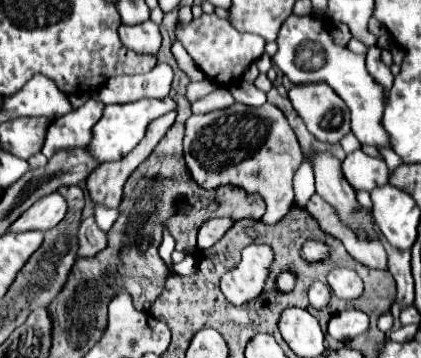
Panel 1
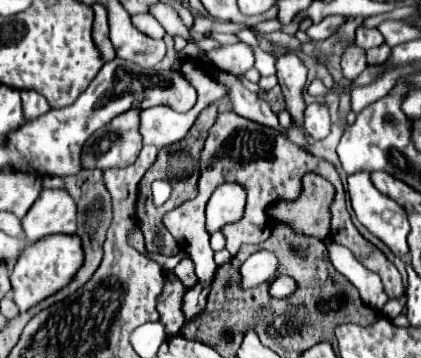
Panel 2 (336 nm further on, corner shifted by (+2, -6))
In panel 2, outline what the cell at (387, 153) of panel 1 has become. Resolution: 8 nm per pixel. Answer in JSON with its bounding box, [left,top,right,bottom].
[341,42,366,80]

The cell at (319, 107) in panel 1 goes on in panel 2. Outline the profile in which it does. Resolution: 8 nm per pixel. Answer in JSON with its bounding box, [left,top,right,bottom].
[305,105,331,139]

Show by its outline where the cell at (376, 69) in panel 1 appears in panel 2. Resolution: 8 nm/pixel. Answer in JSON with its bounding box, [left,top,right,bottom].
[355,25,383,49]

